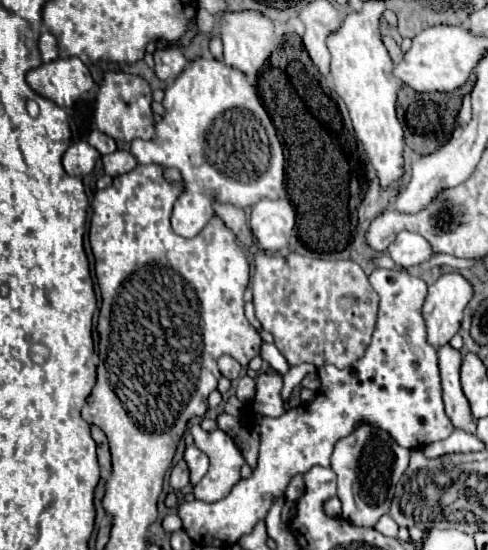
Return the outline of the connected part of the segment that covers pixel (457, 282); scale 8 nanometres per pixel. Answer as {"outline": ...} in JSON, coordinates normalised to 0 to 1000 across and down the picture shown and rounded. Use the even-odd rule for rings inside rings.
{"outline":[[[939,498],[902,502],[881,524],[865,560],[877,625],[906,633],[939,604],[947,567],[967,542],[967,520]]]}

